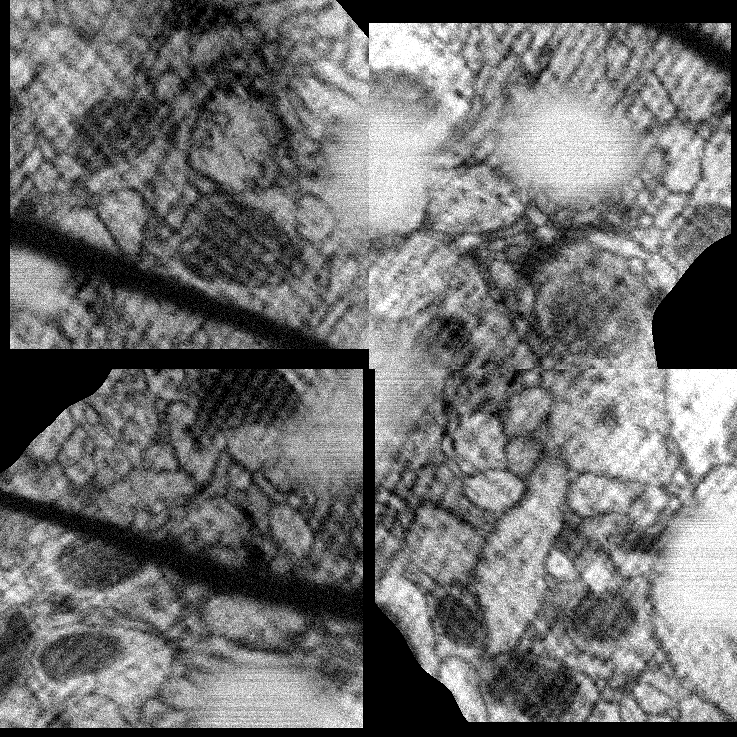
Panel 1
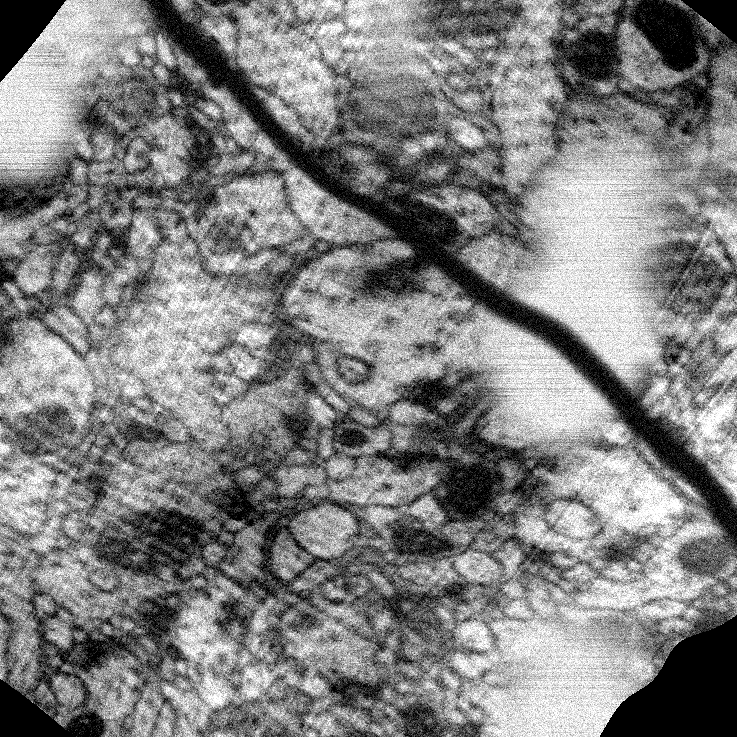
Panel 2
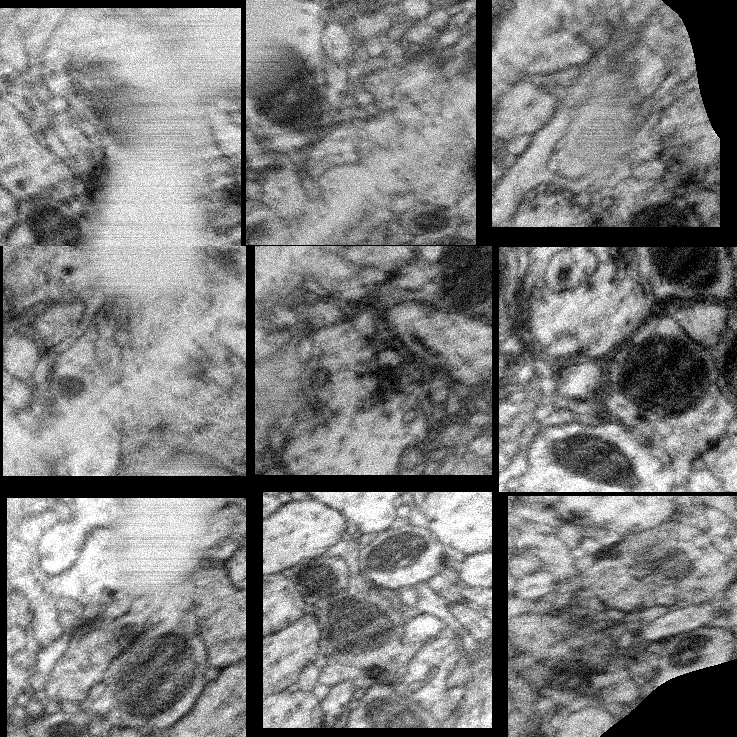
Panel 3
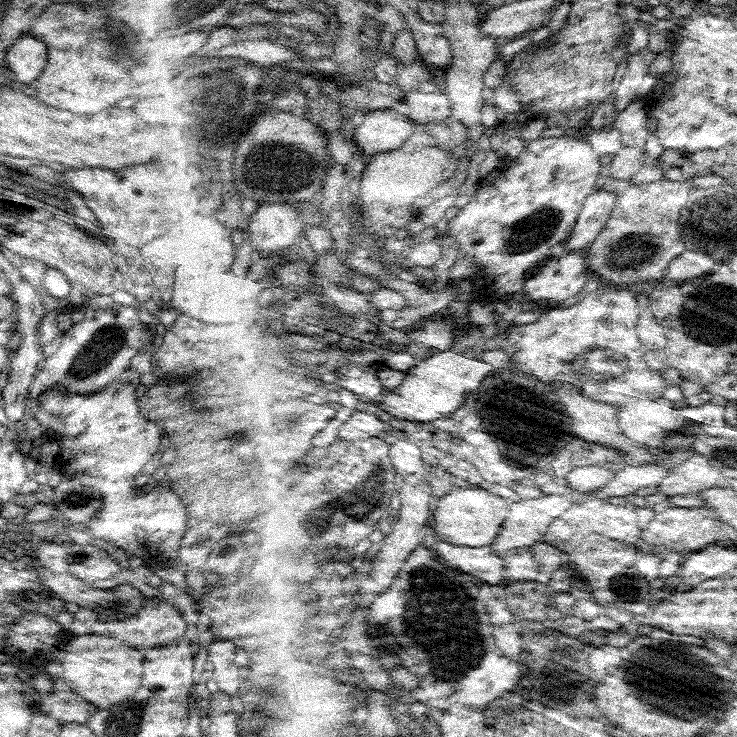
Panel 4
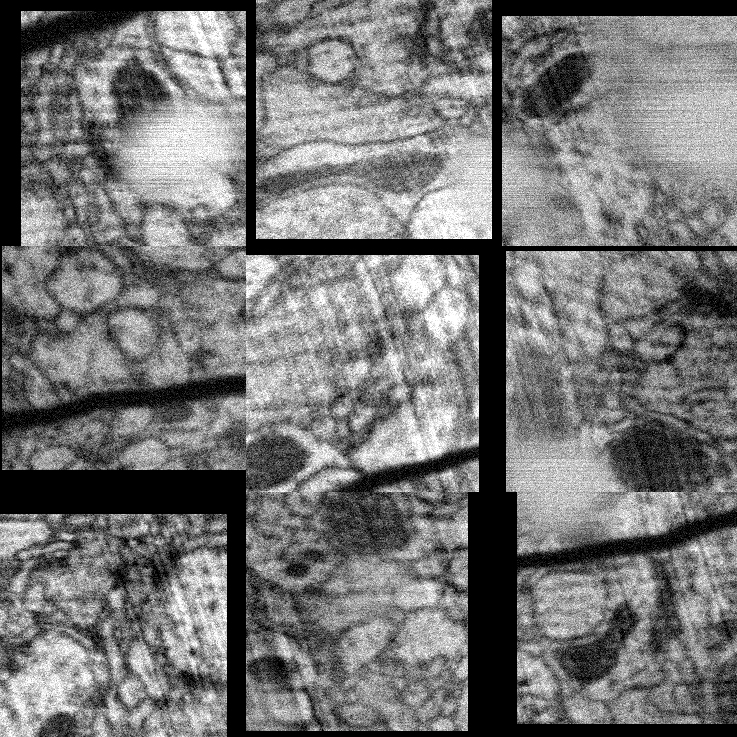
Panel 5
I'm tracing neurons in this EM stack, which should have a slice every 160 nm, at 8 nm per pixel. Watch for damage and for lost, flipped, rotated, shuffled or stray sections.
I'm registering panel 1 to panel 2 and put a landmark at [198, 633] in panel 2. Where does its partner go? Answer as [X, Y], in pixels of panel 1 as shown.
[219, 132]

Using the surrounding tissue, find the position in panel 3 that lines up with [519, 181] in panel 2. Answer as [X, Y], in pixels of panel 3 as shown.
[478, 592]

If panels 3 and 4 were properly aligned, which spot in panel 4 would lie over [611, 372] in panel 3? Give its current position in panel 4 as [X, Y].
[583, 282]

